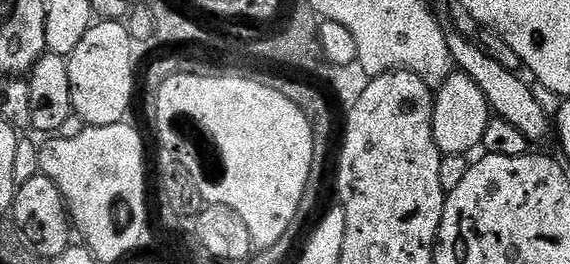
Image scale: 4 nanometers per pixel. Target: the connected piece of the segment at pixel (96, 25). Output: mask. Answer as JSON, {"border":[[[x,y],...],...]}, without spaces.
{"border":[[[95,21],[81,37],[77,49],[67,59],[69,85],[72,89],[74,114],[82,117],[84,124],[92,127],[104,127],[124,122],[128,118],[127,110],[131,107],[131,94],[135,91],[135,59],[131,56],[133,40],[131,32],[123,21]]]}

